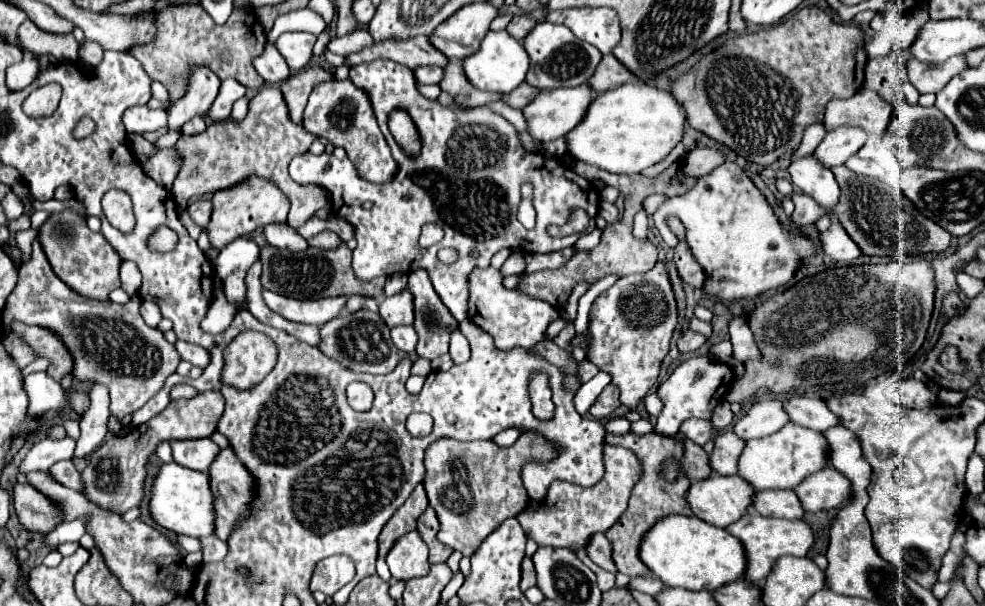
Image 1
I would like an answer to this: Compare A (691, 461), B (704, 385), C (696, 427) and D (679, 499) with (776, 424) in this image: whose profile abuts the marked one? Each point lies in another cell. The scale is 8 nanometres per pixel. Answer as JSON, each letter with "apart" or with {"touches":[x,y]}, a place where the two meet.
{"A":"apart","B":"apart","C":"apart","D":"apart"}

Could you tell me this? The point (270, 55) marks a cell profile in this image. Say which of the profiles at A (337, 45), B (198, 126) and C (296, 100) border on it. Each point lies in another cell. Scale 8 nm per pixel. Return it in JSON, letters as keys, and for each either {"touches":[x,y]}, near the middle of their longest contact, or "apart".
{"A":"apart","B":"apart","C":{"touches":[286,78]}}

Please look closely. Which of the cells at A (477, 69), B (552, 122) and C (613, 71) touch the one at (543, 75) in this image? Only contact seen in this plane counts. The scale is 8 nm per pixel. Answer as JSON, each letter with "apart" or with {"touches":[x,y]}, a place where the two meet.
{"A":{"touches":[529,59]},"B":{"touches":[564,87]},"C":{"touches":[595,69]}}

